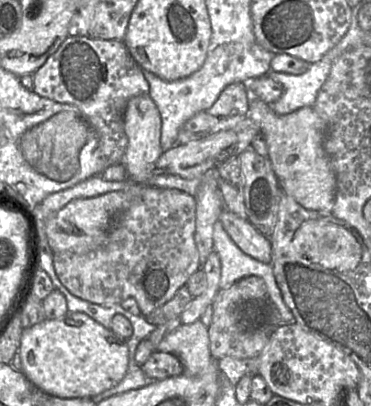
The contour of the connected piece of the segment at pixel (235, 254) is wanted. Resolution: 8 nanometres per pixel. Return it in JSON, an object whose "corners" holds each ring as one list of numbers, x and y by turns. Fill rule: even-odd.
{"corners":[[218,220,213,229,214,251,221,262,220,289,226,289,247,277,261,278,267,288,268,300,276,308,282,324,294,322,276,282,271,263,260,262,245,254,230,238]]}

